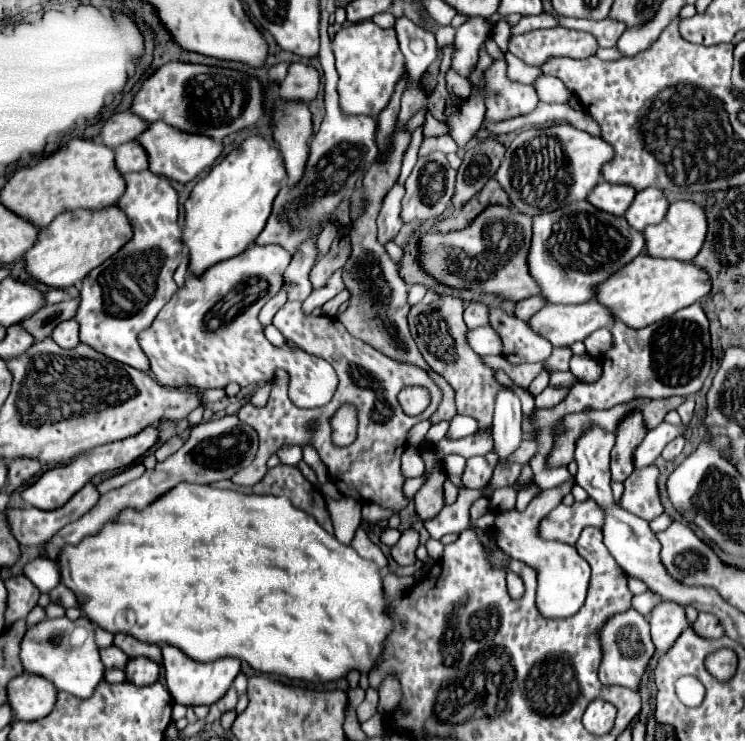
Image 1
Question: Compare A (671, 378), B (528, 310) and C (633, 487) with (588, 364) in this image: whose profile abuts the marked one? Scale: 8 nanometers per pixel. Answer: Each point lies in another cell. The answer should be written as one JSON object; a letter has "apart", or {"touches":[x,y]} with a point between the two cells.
{"A":{"touches":[598,378]},"B":"apart","C":"apart"}

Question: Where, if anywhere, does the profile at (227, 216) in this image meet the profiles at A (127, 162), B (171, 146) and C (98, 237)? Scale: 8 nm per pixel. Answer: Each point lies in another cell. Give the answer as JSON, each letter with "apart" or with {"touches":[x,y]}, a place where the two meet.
{"A":"apart","B":{"touches":[214,164]},"C":"apart"}

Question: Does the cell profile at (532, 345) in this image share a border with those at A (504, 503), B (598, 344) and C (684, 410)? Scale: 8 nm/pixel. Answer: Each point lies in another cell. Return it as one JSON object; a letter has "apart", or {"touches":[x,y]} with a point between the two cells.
{"A":"apart","B":"apart","C":"apart"}

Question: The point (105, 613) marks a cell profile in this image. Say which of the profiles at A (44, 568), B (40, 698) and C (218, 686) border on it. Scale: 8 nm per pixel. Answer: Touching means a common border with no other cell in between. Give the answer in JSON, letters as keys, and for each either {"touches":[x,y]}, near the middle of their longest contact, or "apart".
{"A":{"touches":[59,570]},"B":"apart","C":{"touches":[198,660]}}

